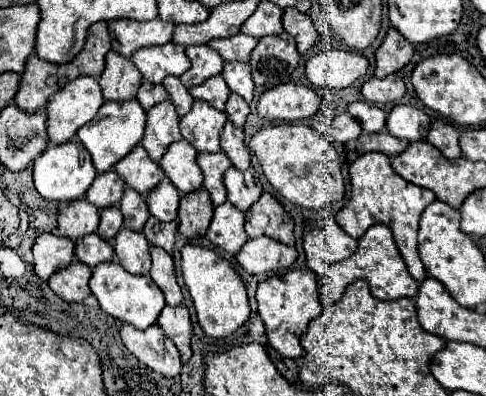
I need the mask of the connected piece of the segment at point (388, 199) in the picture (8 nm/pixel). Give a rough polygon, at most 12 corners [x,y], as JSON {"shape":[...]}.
{"shape":[[386,154],[350,164],[336,214],[360,238],[386,224],[414,280],[426,278],[416,232],[432,190],[398,176]]}

